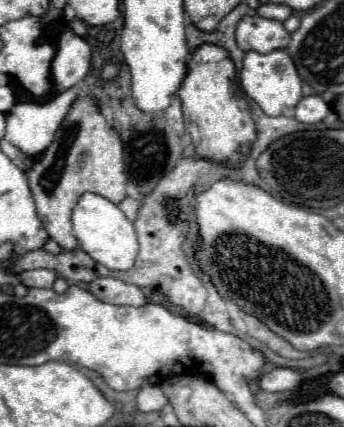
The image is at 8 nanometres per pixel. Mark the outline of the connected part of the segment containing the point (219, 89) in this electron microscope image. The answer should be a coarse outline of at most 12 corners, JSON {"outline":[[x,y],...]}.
{"outline":[[198,46],[178,88],[198,156],[240,164],[256,138],[236,66]]}

